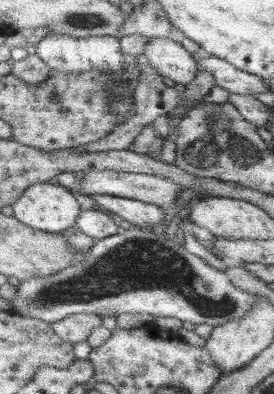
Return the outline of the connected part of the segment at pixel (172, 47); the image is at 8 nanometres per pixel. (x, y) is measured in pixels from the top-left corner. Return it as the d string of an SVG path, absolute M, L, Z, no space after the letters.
M170 37L151 38L144 54L163 76L185 86L195 81L200 72L198 56Z

